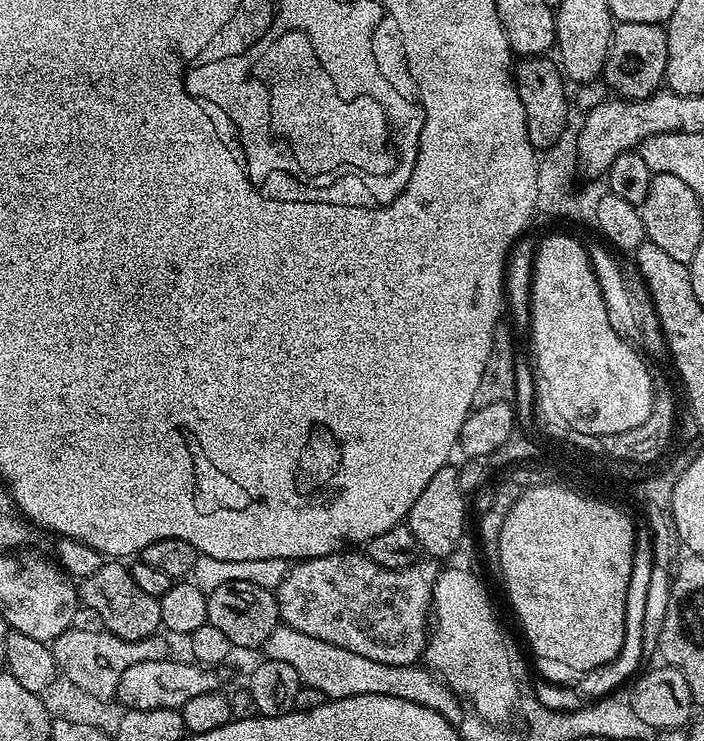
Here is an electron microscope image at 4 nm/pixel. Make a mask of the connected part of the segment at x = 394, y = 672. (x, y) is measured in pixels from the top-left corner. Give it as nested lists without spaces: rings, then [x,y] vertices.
[[[308,640],[305,648],[300,648],[290,656],[293,664],[298,670],[298,678],[301,685],[314,687],[322,690],[324,695],[334,700],[350,698],[351,696],[361,696],[362,694],[387,693],[388,676],[392,676],[392,688],[390,695],[394,698],[406,698],[406,702],[418,702],[418,706],[426,706],[451,724],[462,720],[460,712],[465,705],[459,696],[456,696],[448,689],[443,680],[437,678],[429,672],[427,667],[413,666],[394,666],[391,670],[382,662],[370,662],[370,658],[362,658],[362,654],[354,654],[350,650],[342,650],[330,642],[321,640]]]

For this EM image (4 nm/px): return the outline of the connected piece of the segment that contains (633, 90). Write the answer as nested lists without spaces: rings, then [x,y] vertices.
[[[620,22],[612,29],[612,41],[608,47],[608,57],[604,63],[602,80],[613,88],[615,95],[622,100],[645,100],[657,93],[665,83],[664,71],[668,61],[668,34],[661,25],[646,22]]]

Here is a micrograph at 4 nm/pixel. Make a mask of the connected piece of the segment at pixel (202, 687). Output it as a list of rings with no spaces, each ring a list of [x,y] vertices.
[[[171,658],[143,660],[126,674],[122,674],[122,682],[118,682],[115,699],[128,710],[162,710],[163,708],[180,709],[190,698],[198,694],[210,694],[221,691],[219,667],[206,668],[195,662],[187,664]]]

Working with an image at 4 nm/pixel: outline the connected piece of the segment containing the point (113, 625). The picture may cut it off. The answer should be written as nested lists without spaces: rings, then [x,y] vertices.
[[[105,562],[94,574],[83,577],[78,584],[83,607],[88,607],[103,627],[123,640],[147,640],[162,628],[162,606],[157,597],[144,593],[134,582],[131,567],[124,562]]]

